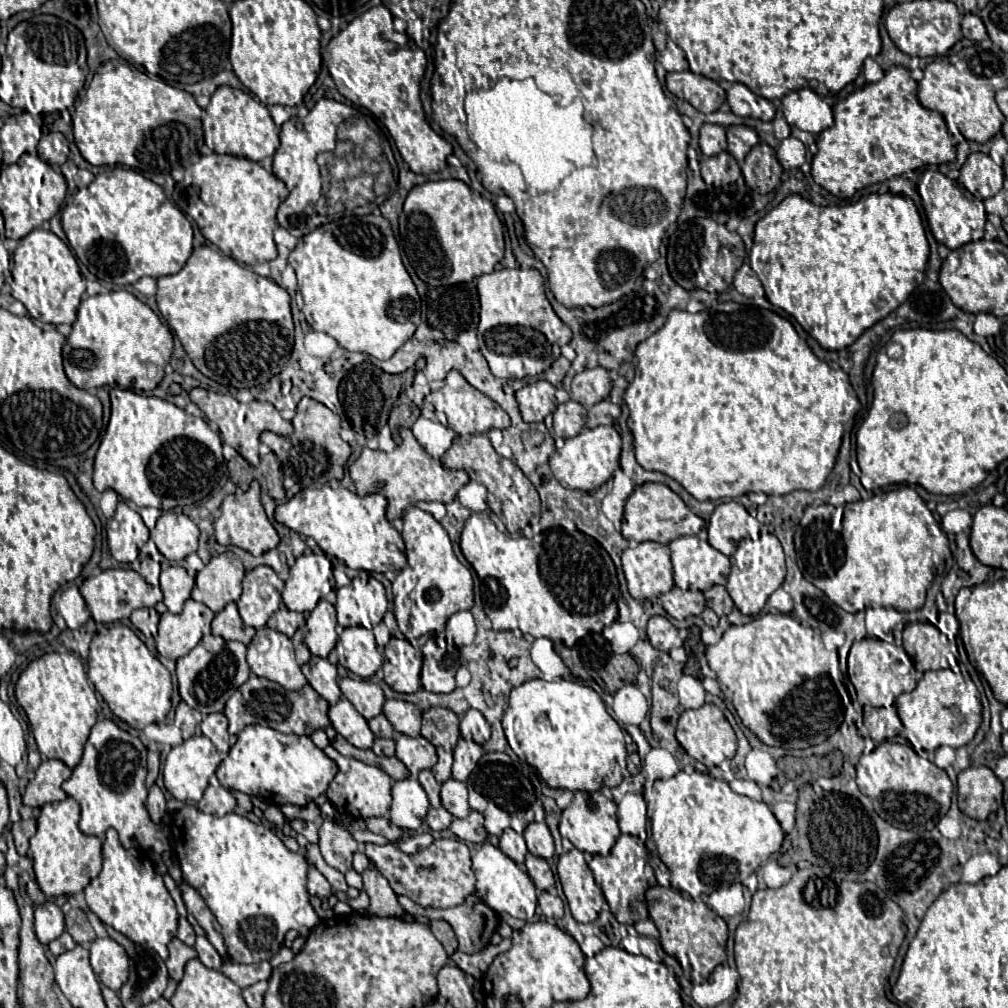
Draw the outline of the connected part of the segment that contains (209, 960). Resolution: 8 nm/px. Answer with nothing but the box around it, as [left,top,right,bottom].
[194,936,222,970]

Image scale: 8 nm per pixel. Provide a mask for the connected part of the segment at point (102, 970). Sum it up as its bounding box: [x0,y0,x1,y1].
[90,938,128,990]

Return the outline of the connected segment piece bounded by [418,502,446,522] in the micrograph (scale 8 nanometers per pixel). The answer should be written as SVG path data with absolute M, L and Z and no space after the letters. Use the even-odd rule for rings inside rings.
M420 502L418 506L420 506L422 510L426 510L426 512L430 512L438 522L446 516L446 508L444 508L442 502Z

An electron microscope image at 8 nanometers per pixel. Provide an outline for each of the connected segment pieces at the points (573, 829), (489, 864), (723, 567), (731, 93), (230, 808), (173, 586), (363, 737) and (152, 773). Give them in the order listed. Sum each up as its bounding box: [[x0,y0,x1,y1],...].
[[558,792,620,856],[472,842,538,920],[669,536,730,590],[726,82,774,122],[196,786,238,816],[160,566,194,612],[330,698,374,748],[146,752,160,786]]

